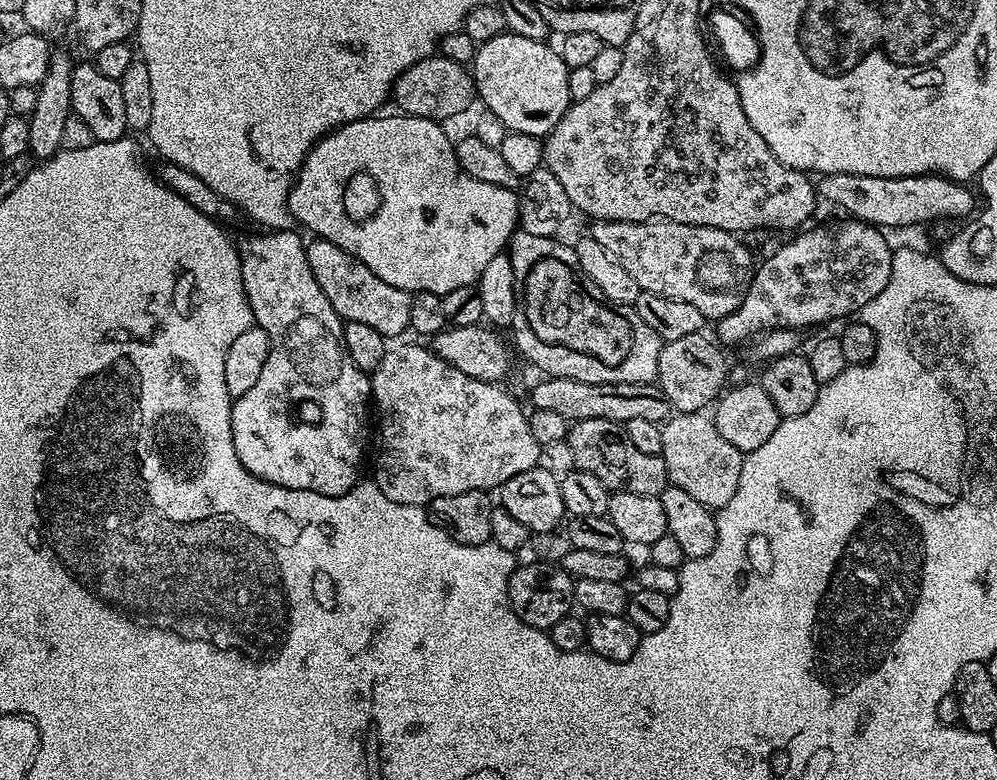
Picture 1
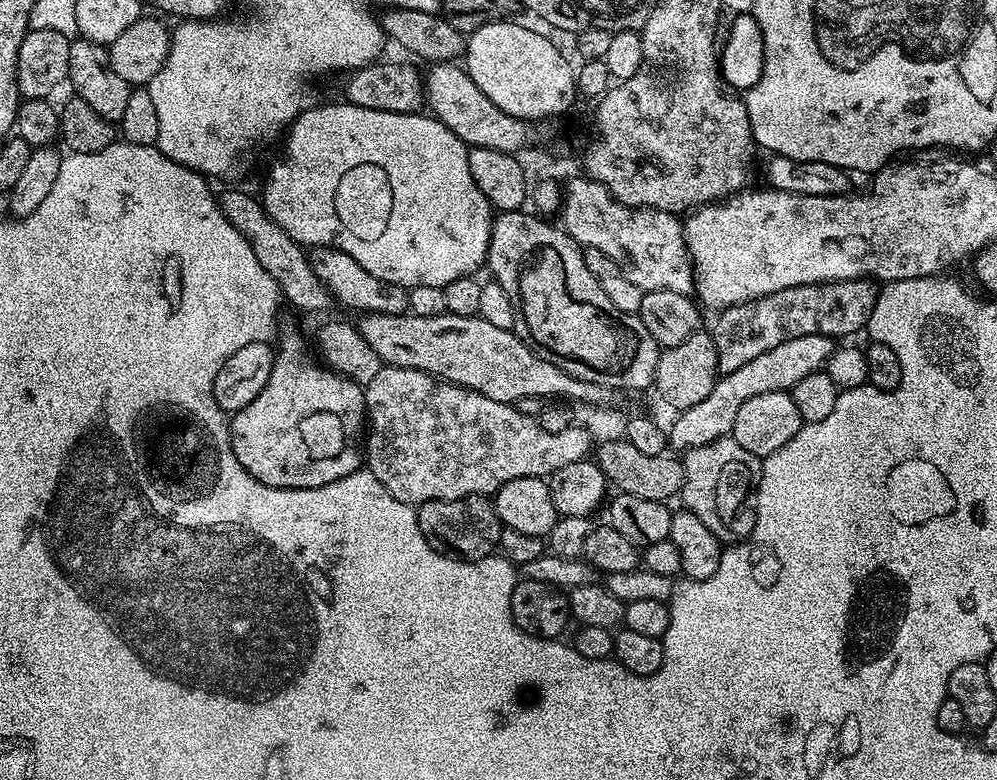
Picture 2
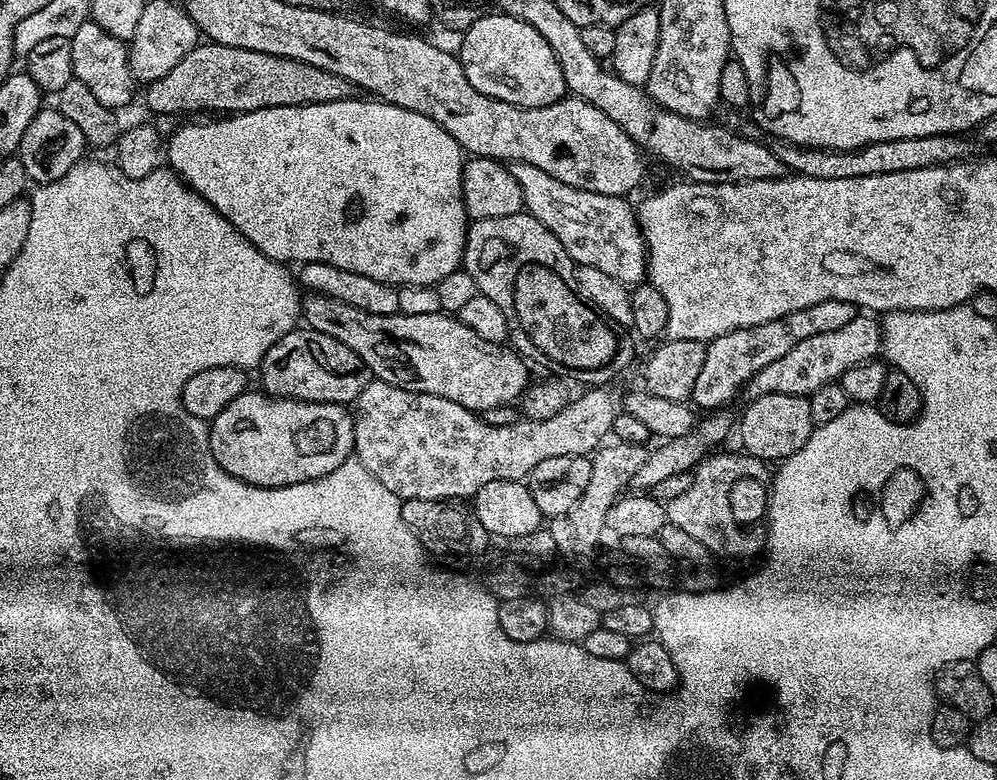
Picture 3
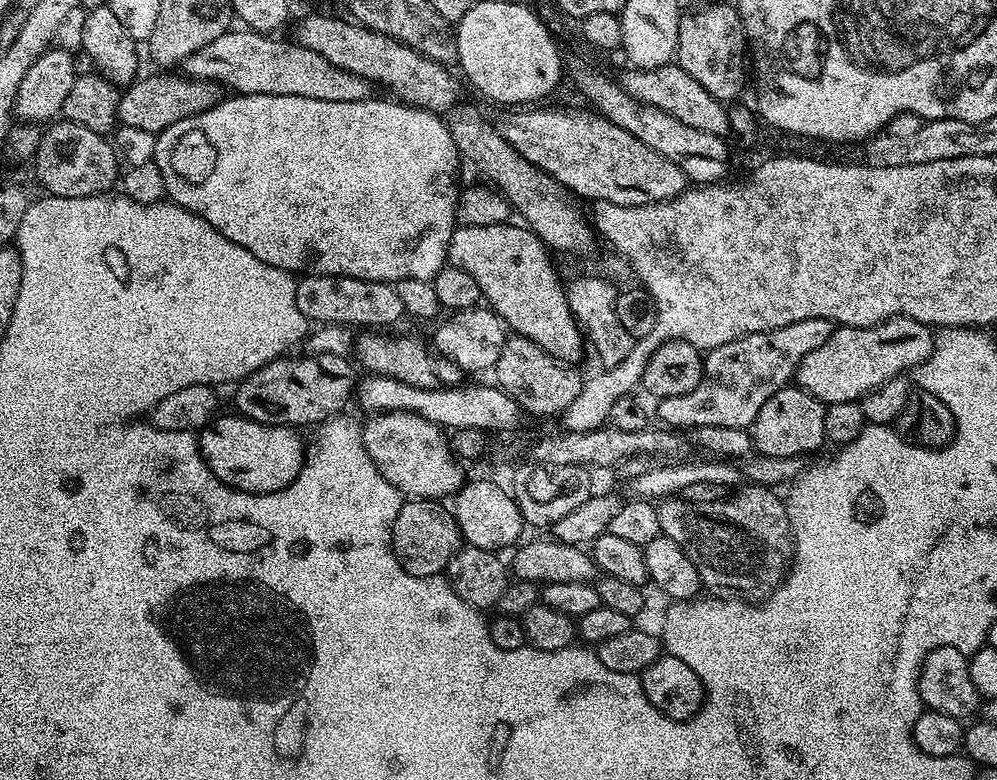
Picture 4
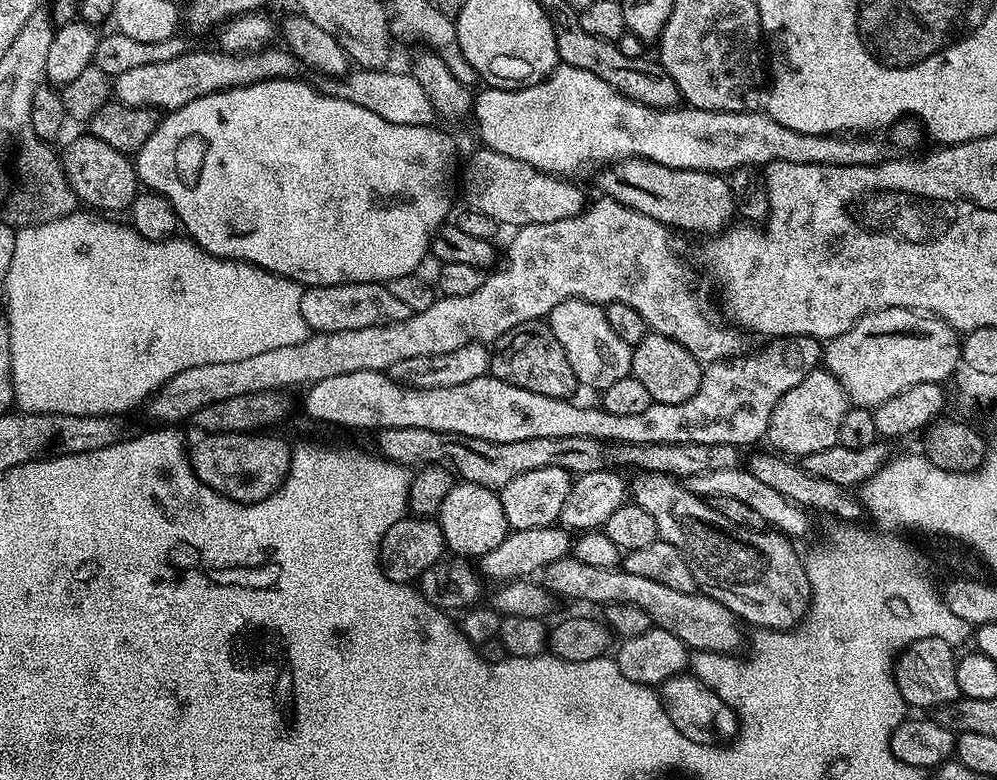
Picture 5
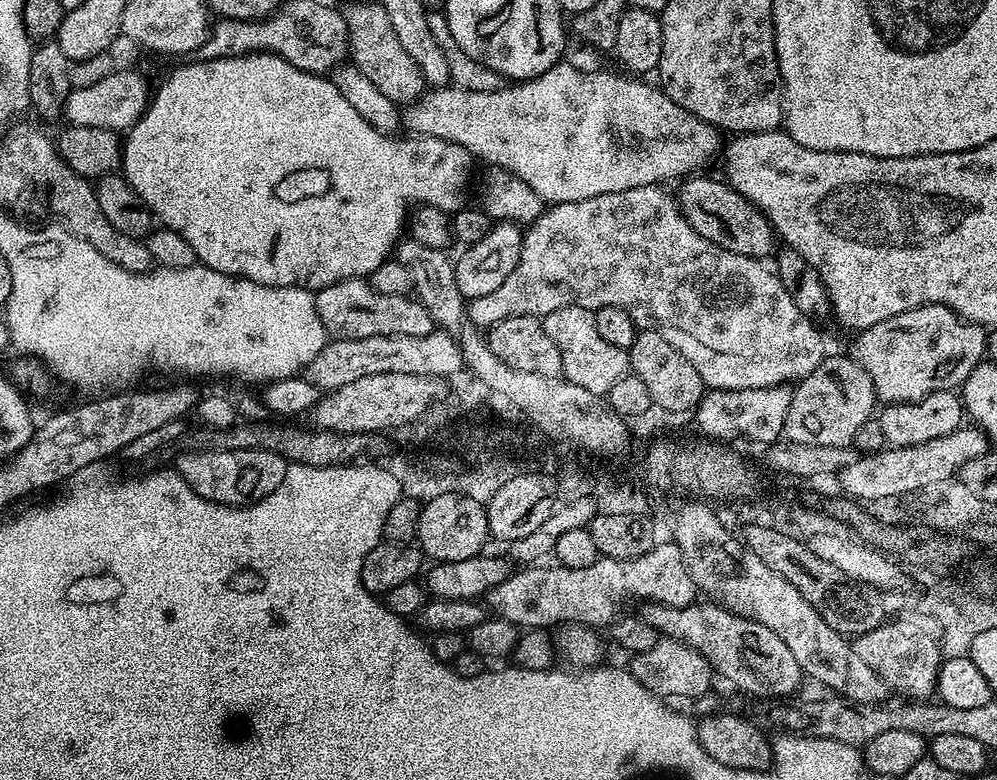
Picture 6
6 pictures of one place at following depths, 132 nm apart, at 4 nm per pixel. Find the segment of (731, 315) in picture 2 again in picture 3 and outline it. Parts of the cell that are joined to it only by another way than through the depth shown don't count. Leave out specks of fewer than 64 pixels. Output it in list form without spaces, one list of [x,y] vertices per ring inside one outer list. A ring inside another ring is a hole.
[[[827,300],[814,306],[806,306],[806,310],[794,310],[794,314],[786,314],[774,322],[762,322],[758,326],[746,326],[742,330],[734,330],[730,334],[722,334],[718,338],[707,341],[706,358],[702,362],[702,371],[698,373],[698,382],[694,382],[690,400],[697,409],[720,410],[737,395],[744,391],[744,385],[754,378],[764,366],[775,362],[798,342],[806,342],[806,338],[814,338],[814,334],[830,334],[830,330],[838,330],[846,326],[858,315],[856,305],[850,302]]]

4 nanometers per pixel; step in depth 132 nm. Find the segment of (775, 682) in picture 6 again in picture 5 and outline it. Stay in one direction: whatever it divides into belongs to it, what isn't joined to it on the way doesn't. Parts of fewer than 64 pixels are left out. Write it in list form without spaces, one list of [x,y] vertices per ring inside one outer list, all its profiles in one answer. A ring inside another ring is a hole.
[[[571,554],[558,562],[550,562],[542,569],[542,583],[553,596],[568,600],[581,600],[584,604],[629,604],[640,607],[650,614],[653,625],[681,640],[689,650],[696,648],[700,652],[711,654],[732,654],[740,644],[741,621],[722,602],[705,596],[703,592],[683,592],[662,586],[650,578],[641,578],[639,574],[630,574],[623,566],[589,566],[578,562]]]

